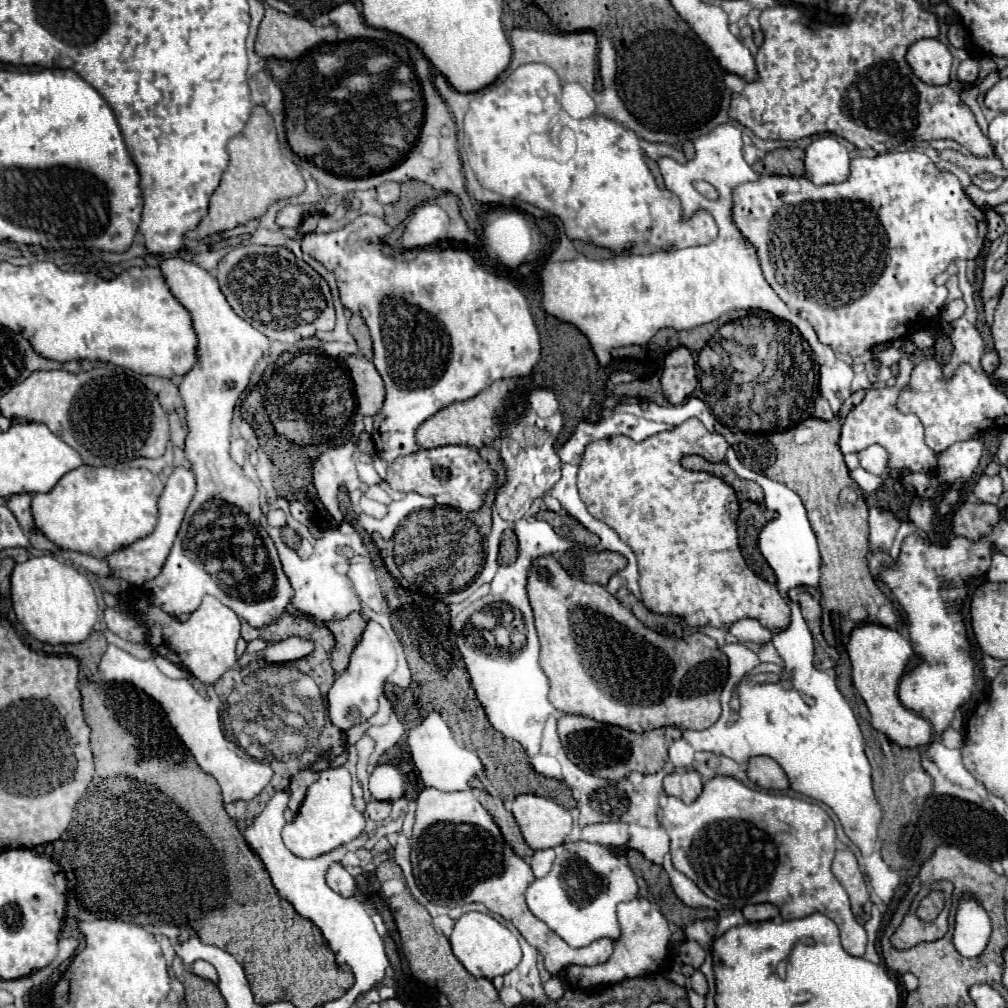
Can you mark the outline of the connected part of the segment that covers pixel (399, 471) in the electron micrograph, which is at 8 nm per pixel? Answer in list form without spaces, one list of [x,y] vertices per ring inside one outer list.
[[[442,446],[396,458],[392,464],[388,464],[386,482],[390,484],[390,488],[400,492],[418,492],[422,496],[432,496],[438,506],[452,506],[464,512],[472,512],[482,506],[486,492],[494,486],[494,474],[480,458],[476,448]]]

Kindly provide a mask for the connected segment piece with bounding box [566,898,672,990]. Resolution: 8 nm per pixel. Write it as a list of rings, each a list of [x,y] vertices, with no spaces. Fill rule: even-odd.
[[[634,898],[630,902],[624,902],[618,906],[618,922],[622,936],[614,942],[614,954],[604,962],[596,966],[570,966],[566,970],[566,980],[574,988],[594,988],[594,986],[606,986],[616,984],[626,978],[636,978],[648,972],[656,972],[668,958],[668,940],[670,940],[670,928],[662,912],[656,904],[652,904],[646,898]]]

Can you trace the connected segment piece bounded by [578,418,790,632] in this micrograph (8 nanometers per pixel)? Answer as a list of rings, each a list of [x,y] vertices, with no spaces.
[[[690,418],[686,420],[684,424],[668,430],[668,432],[660,432],[660,434],[654,434],[642,442],[634,442],[632,438],[628,436],[612,436],[612,438],[606,438],[606,440],[598,440],[598,442],[592,442],[586,446],[586,452],[582,456],[582,462],[580,462],[580,470],[578,470],[578,492],[582,496],[582,502],[586,504],[588,512],[602,520],[604,524],[608,524],[612,530],[618,532],[618,536],[632,548],[636,560],[638,560],[638,570],[640,570],[640,592],[642,592],[642,602],[648,610],[656,612],[656,614],[670,614],[670,616],[680,616],[684,618],[686,624],[690,626],[714,626],[714,628],[724,628],[728,630],[734,622],[742,620],[742,618],[754,618],[758,620],[764,628],[768,628],[770,632],[780,632],[782,628],[786,628],[786,624],[790,624],[790,606],[786,604],[786,600],[780,596],[778,588],[774,584],[768,584],[766,580],[758,578],[746,564],[742,552],[740,552],[740,546],[738,546],[738,530],[736,530],[736,518],[738,518],[738,498],[736,498],[736,492],[732,490],[732,486],[728,486],[724,480],[720,480],[718,476],[714,474],[708,474],[708,472],[690,472],[690,470],[684,470],[680,460],[688,454],[698,454],[710,462],[720,462],[724,460],[724,454],[728,450],[728,442],[724,440],[724,436],[720,434],[710,434],[704,424],[698,420],[698,418]]]

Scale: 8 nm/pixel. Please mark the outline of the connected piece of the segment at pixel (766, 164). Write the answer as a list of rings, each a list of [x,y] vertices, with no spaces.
[[[778,148],[752,166],[760,176],[804,176],[804,150]]]

